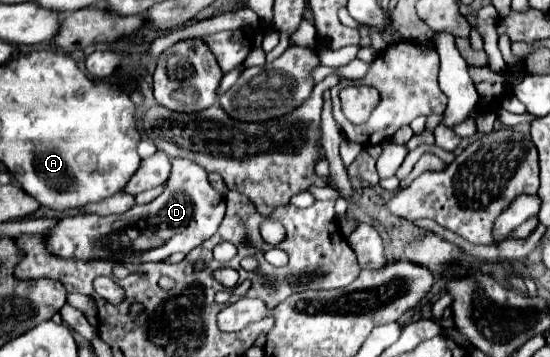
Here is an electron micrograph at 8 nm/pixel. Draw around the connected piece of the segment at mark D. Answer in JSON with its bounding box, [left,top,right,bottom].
[47,158,225,264]

